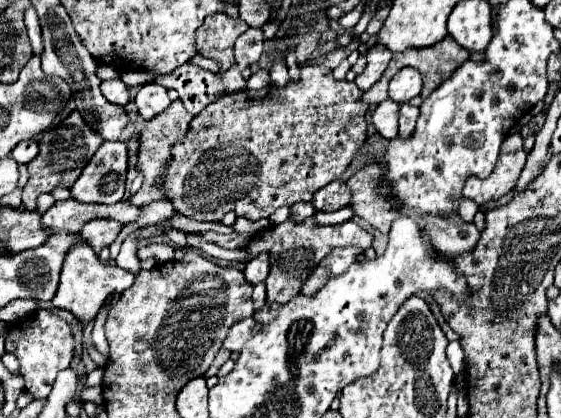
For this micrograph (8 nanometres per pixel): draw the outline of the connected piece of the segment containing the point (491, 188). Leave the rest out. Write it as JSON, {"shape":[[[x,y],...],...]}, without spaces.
{"shape":[[[510,133],[502,143],[500,157],[490,177],[468,177],[462,195],[476,201],[478,205],[488,203],[492,199],[500,199],[508,191],[512,191],[512,185],[516,185],[516,177],[520,177],[520,169],[524,169],[526,157],[528,153],[524,151],[522,135]]]}

